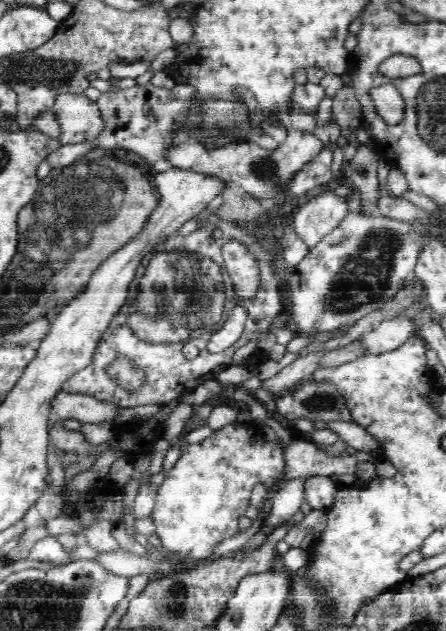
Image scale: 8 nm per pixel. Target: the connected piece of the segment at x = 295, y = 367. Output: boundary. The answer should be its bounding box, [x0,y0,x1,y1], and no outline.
[262,351,324,396]

